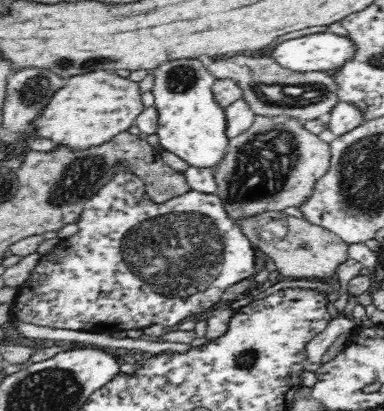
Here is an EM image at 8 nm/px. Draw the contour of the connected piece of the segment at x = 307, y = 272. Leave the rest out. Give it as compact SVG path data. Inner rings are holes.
M279 211L240 219L238 225L256 249L274 261L283 279L330 279L348 257L348 244L324 227Z

